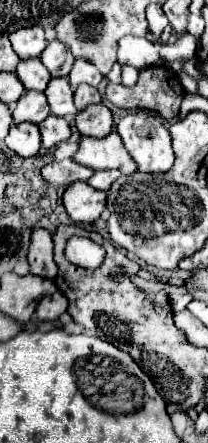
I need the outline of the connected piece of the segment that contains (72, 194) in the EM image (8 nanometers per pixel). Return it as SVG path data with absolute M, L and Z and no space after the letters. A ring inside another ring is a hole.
M76 181L66 187L62 201L74 223L92 223L106 207L106 193L96 191L84 181Z

